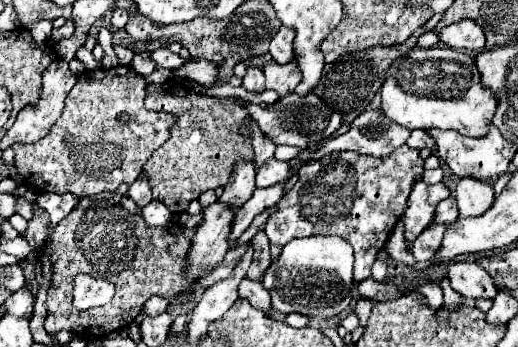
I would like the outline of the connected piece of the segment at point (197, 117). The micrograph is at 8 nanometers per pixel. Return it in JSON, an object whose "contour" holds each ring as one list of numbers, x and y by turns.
{"contour":[[168,81,161,86,147,86,147,97,144,99,144,106,148,110,165,111,177,116,177,126,171,130,171,138,157,150,151,154,151,158,147,160,147,164,143,166,143,172,149,176,151,182,151,190,153,190,153,198,161,200,167,204,167,208,173,214,179,214,181,210,187,208,187,204,195,198,199,198,201,192,205,190,213,190,217,186,225,186,233,164,237,158,253,158,253,148,251,148,251,138,241,134,241,124,251,120,251,114,247,112,247,108,241,104,239,98,229,96,229,98,219,98,219,96,207,96,207,94,197,94,191,92,189,88,176,81]]}

